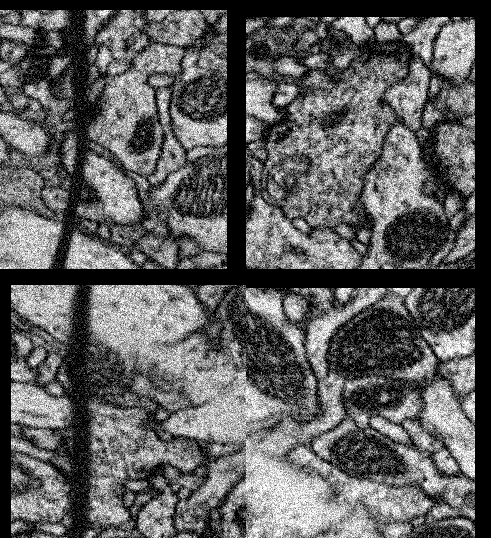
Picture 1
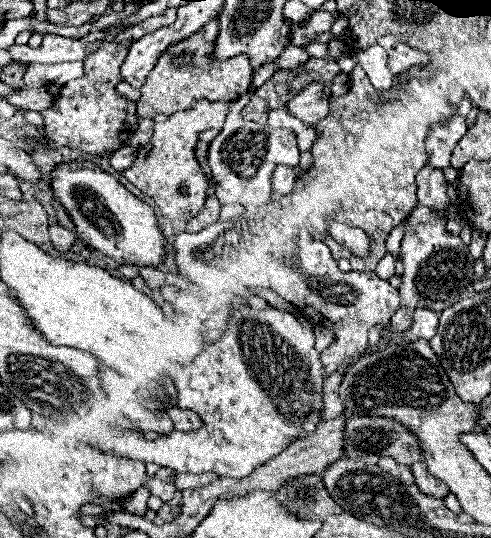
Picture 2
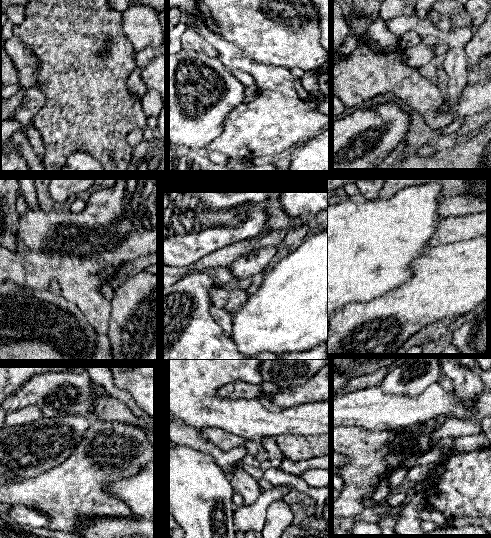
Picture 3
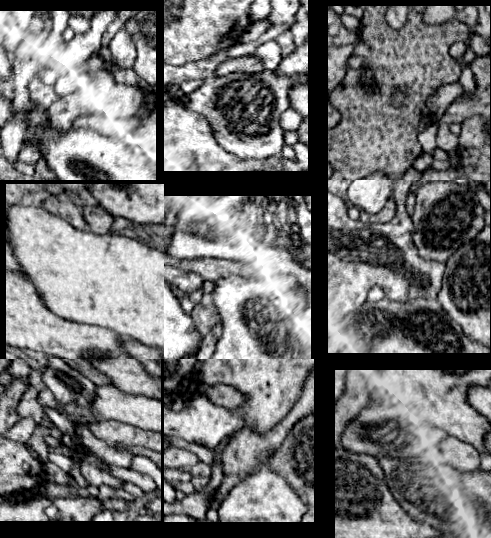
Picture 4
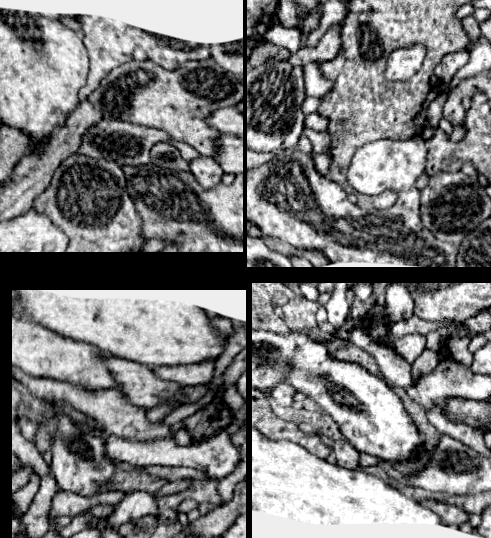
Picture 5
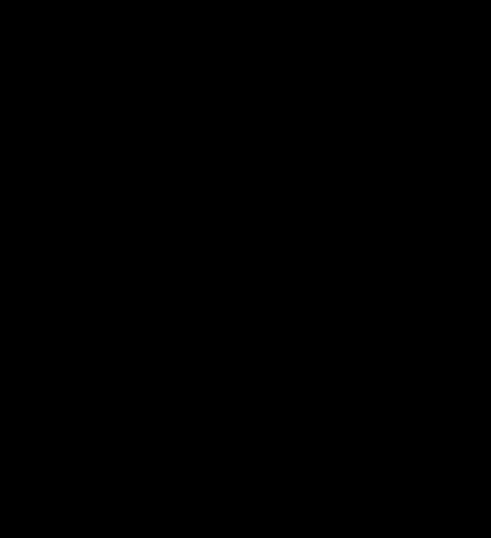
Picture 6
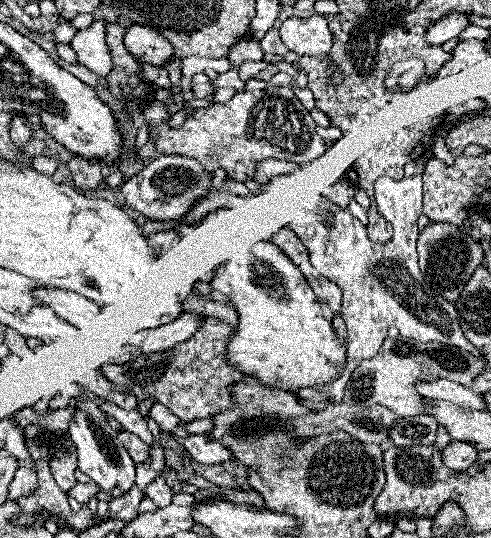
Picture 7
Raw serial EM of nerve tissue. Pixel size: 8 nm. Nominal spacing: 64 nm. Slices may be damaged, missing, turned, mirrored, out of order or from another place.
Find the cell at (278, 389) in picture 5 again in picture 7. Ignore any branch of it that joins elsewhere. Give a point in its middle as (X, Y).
(19, 132)

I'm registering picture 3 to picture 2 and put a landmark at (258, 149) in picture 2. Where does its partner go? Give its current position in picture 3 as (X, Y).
(183, 78)

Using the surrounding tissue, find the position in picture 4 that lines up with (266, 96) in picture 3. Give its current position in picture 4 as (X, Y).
(172, 99)

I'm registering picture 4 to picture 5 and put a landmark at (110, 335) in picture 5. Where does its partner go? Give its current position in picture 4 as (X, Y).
(107, 315)

